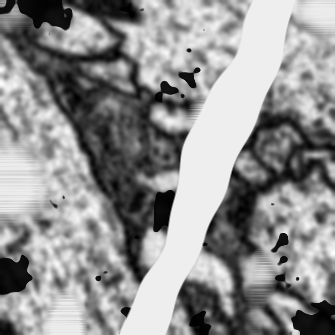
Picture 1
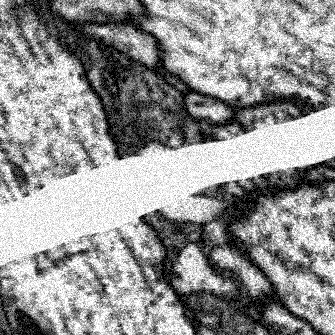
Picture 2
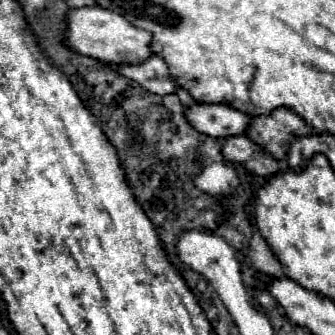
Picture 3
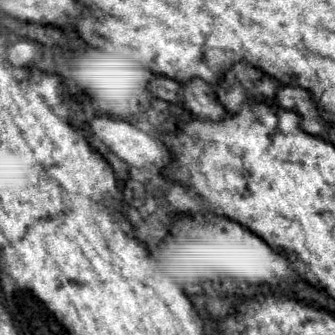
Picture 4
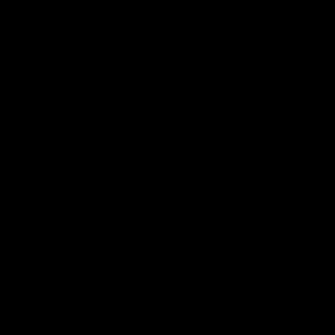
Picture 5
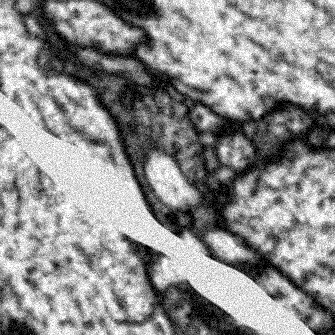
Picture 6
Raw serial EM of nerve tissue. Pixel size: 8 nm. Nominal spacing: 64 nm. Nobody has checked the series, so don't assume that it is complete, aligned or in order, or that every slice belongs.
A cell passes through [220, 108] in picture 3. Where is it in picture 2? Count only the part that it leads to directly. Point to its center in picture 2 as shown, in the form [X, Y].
[204, 109]

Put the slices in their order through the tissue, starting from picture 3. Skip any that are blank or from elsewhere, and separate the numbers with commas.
3, 1, 2, 6, 4

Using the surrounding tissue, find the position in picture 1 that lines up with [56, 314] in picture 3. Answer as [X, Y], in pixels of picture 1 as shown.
[32, 314]

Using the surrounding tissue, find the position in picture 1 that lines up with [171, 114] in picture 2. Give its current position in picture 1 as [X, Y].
[132, 123]

